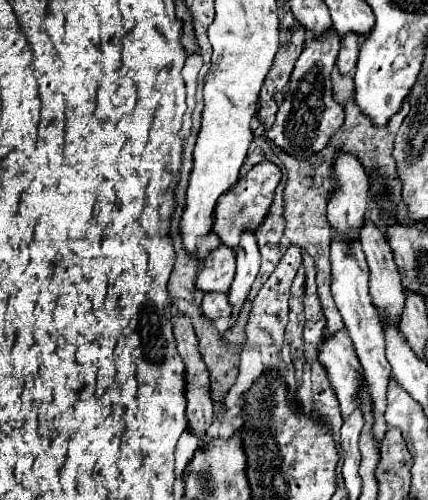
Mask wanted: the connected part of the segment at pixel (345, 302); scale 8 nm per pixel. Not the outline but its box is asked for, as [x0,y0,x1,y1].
[331,239,391,447]

